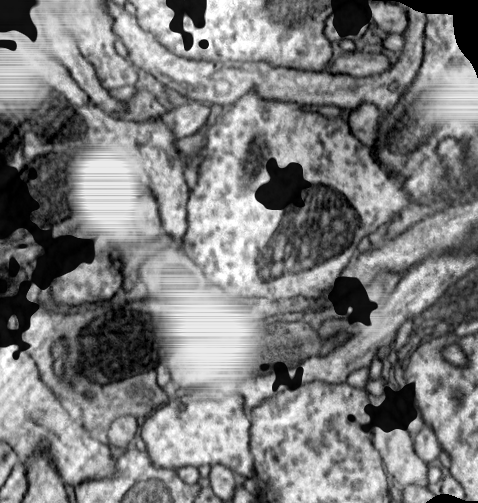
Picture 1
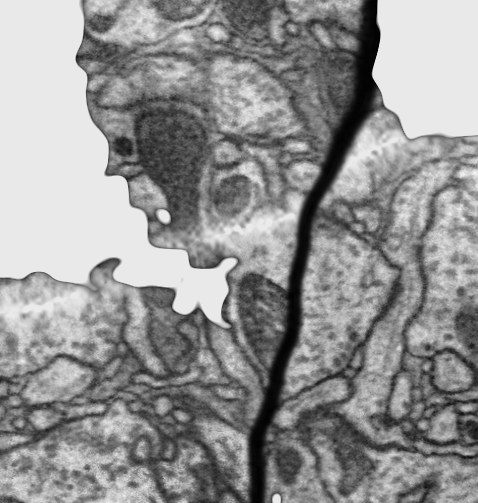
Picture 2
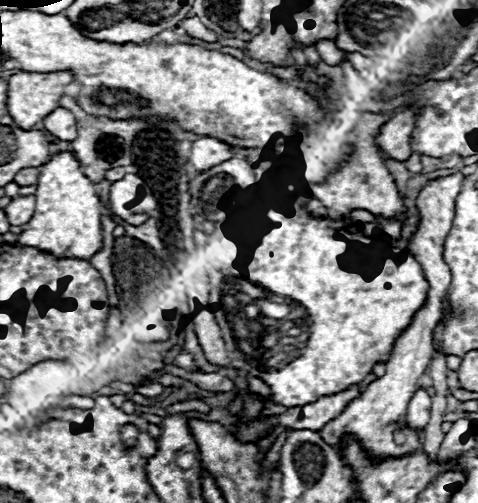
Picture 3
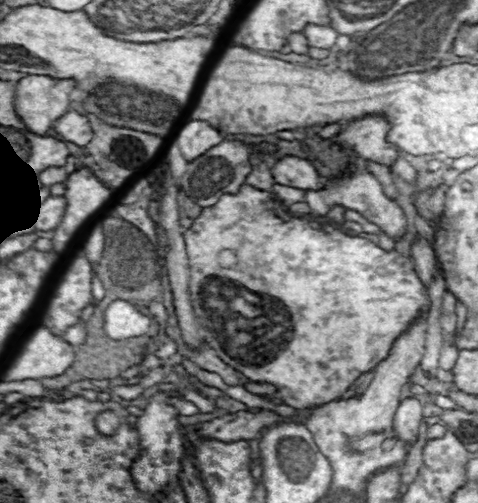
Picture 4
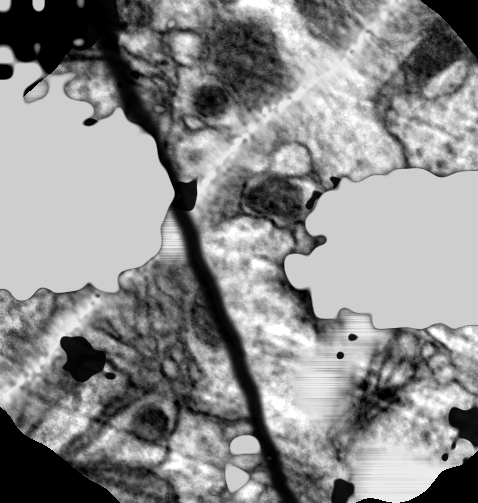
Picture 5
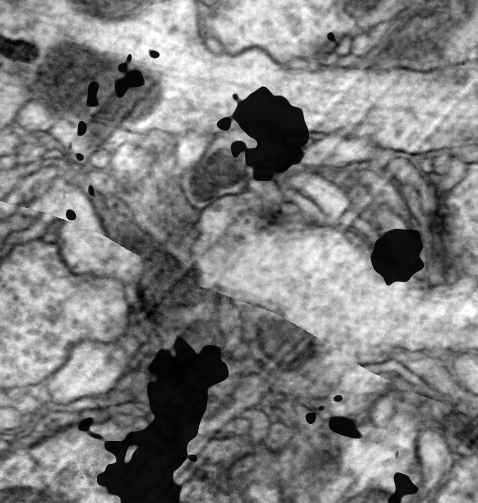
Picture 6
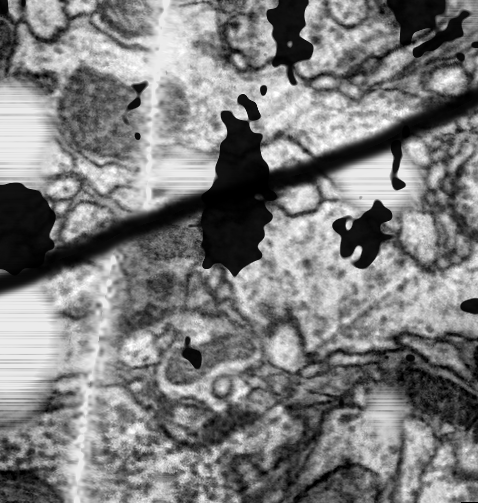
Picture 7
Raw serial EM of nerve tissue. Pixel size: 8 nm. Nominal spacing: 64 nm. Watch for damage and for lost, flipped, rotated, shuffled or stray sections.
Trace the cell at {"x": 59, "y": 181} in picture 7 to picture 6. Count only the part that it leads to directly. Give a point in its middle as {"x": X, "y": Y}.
{"x": 33, "y": 153}

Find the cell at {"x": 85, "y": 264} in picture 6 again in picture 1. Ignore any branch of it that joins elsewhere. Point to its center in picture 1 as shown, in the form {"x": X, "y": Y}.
{"x": 201, "y": 427}

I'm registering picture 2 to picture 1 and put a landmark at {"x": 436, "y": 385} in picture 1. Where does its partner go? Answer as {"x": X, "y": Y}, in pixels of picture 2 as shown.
{"x": 108, "y": 436}

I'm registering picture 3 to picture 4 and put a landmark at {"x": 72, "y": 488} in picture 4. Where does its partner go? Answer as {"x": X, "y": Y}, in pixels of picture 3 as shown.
{"x": 93, "y": 493}

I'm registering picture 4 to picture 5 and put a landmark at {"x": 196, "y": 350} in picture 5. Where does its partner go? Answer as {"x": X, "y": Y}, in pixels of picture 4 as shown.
{"x": 263, "y": 372}

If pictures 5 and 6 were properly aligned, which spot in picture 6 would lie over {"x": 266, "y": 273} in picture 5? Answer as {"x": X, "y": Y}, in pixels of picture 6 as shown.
{"x": 261, "y": 230}

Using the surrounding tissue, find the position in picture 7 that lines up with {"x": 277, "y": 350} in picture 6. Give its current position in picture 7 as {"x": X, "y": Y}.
{"x": 252, "y": 313}

